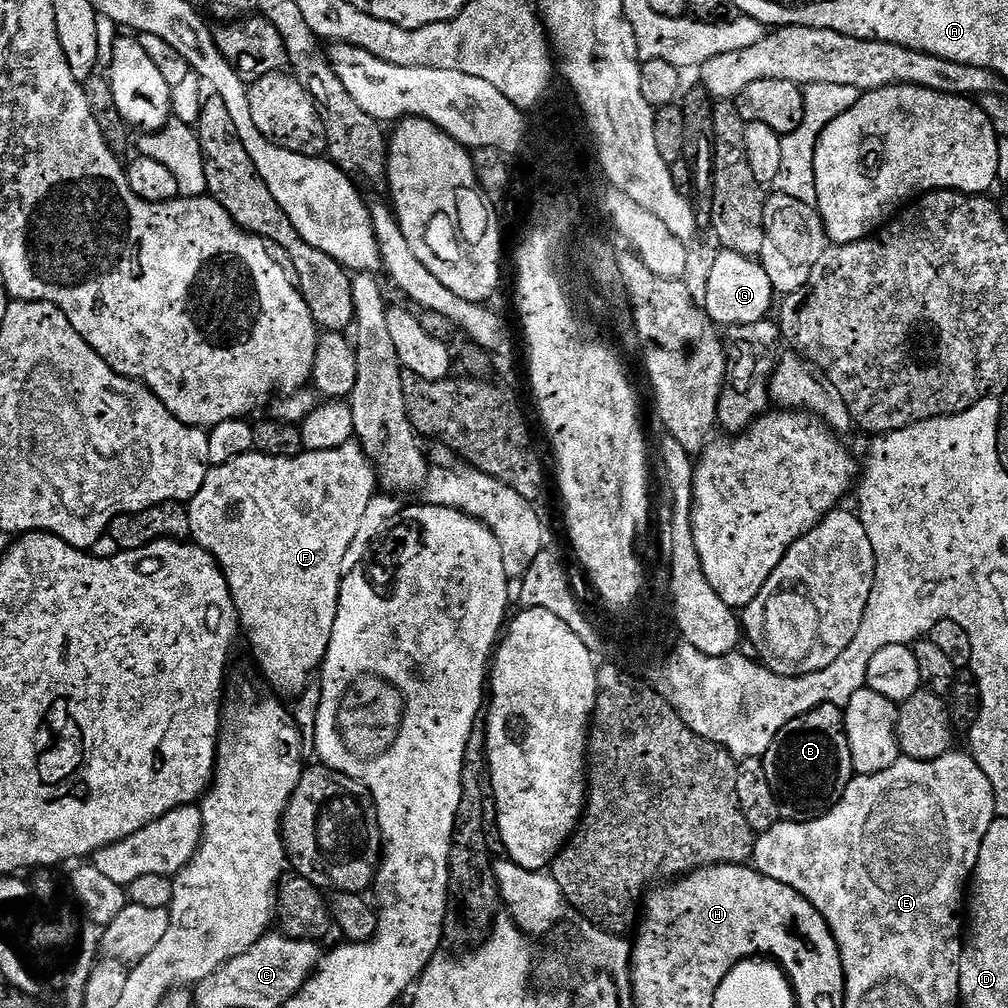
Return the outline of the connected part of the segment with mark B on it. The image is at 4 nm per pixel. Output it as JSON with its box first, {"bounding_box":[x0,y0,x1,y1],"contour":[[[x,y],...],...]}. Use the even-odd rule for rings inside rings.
{"bounding_box":[764,704,854,824],"contour":[[[819,704],[805,716],[789,722],[767,752],[764,770],[782,805],[784,820],[796,820],[801,824],[834,810],[854,778],[845,709],[839,704]]]}

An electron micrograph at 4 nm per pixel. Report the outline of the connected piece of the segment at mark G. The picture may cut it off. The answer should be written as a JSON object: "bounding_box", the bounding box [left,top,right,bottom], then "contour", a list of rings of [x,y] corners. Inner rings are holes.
{"bounding_box":[702,250,774,329],"contour":[[[727,250],[719,254],[721,256],[713,262],[708,272],[708,289],[704,292],[704,300],[702,296],[702,307],[713,324],[730,329],[765,319],[771,313],[768,311],[772,308],[774,293],[759,259]]]}

